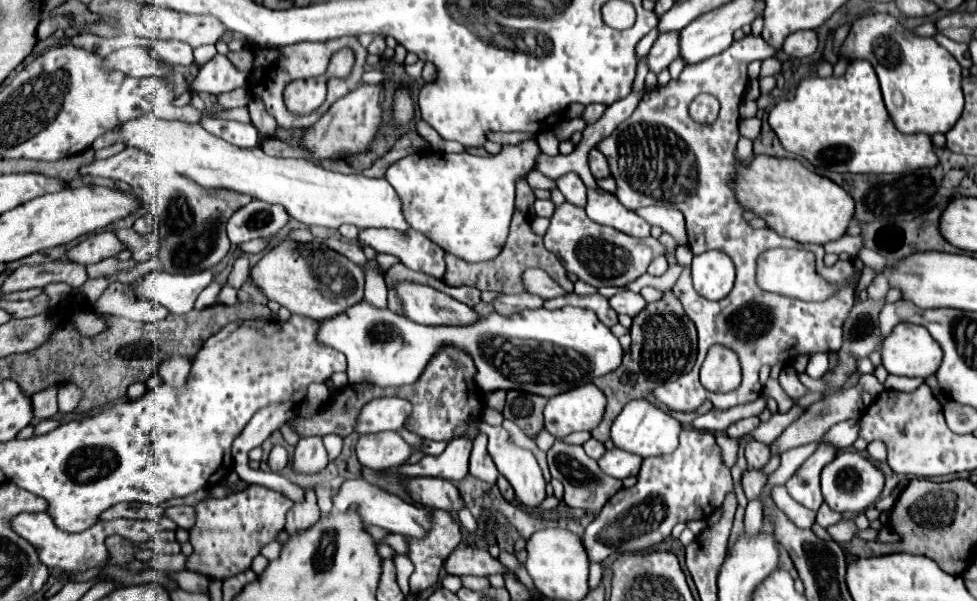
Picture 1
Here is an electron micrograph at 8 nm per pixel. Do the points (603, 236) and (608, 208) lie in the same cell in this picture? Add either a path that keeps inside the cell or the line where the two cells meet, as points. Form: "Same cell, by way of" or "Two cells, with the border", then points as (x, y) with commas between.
Two cells, with the border (585, 208), (585, 212), (592, 221), (600, 223), (600, 225), (613, 227), (618, 231), (622, 231), (622, 233), (626, 233), (626, 235), (632, 236)

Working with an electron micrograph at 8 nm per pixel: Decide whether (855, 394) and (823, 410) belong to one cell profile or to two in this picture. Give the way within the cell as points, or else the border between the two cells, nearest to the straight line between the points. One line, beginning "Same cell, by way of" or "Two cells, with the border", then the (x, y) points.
Same cell, by way of (839, 404)

